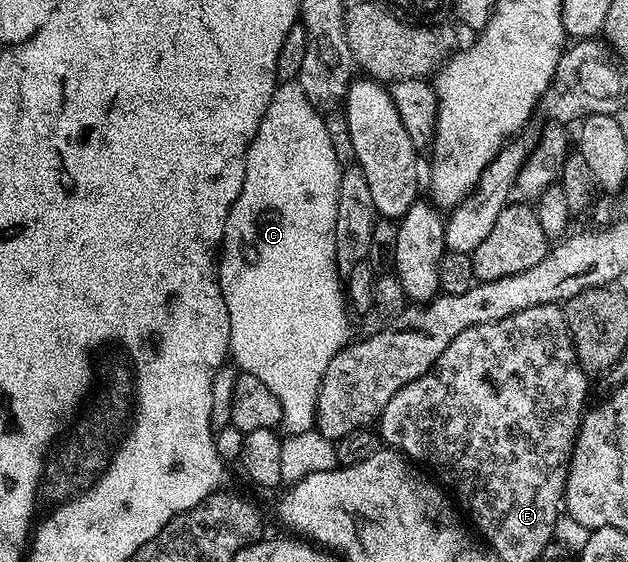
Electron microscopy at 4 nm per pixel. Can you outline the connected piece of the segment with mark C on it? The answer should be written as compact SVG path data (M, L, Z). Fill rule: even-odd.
M284 81L277 86L272 95L270 105L262 117L256 130L256 136L248 145L248 152L244 154L244 180L242 187L228 214L224 226L224 241L218 256L218 278L220 292L226 301L226 313L230 317L230 341L228 349L235 366L243 374L257 377L270 393L274 395L277 406L281 412L281 424L289 434L313 430L316 421L317 397L320 392L321 382L324 380L326 365L334 361L334 357L343 347L348 346L348 311L346 302L346 287L342 282L342 272L336 265L336 202L340 188L340 174L342 162L335 155L334 145L331 141L329 124L324 124L325 116L313 107L308 100L308 93L303 82Z

